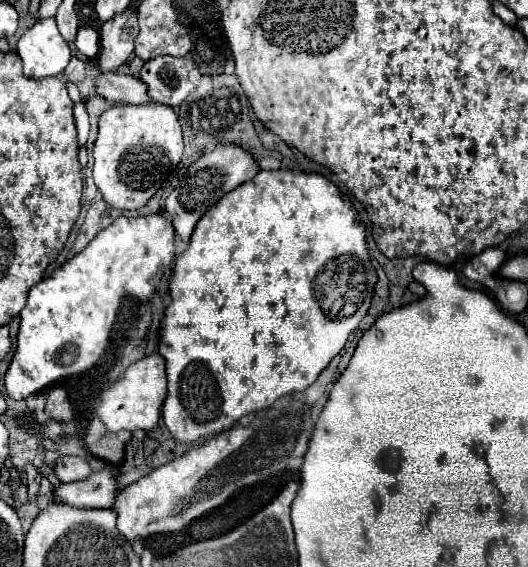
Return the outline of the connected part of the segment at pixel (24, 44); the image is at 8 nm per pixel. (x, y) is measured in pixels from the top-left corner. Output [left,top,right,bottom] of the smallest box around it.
[18,20,70,78]

